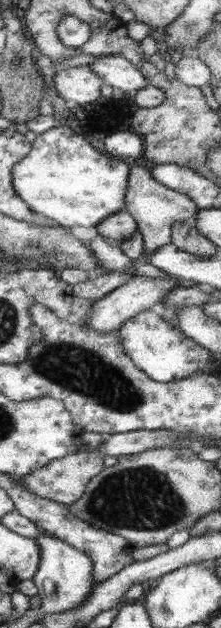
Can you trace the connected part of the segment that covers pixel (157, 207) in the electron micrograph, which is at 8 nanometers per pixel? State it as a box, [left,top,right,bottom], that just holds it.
[125,166,202,264]

